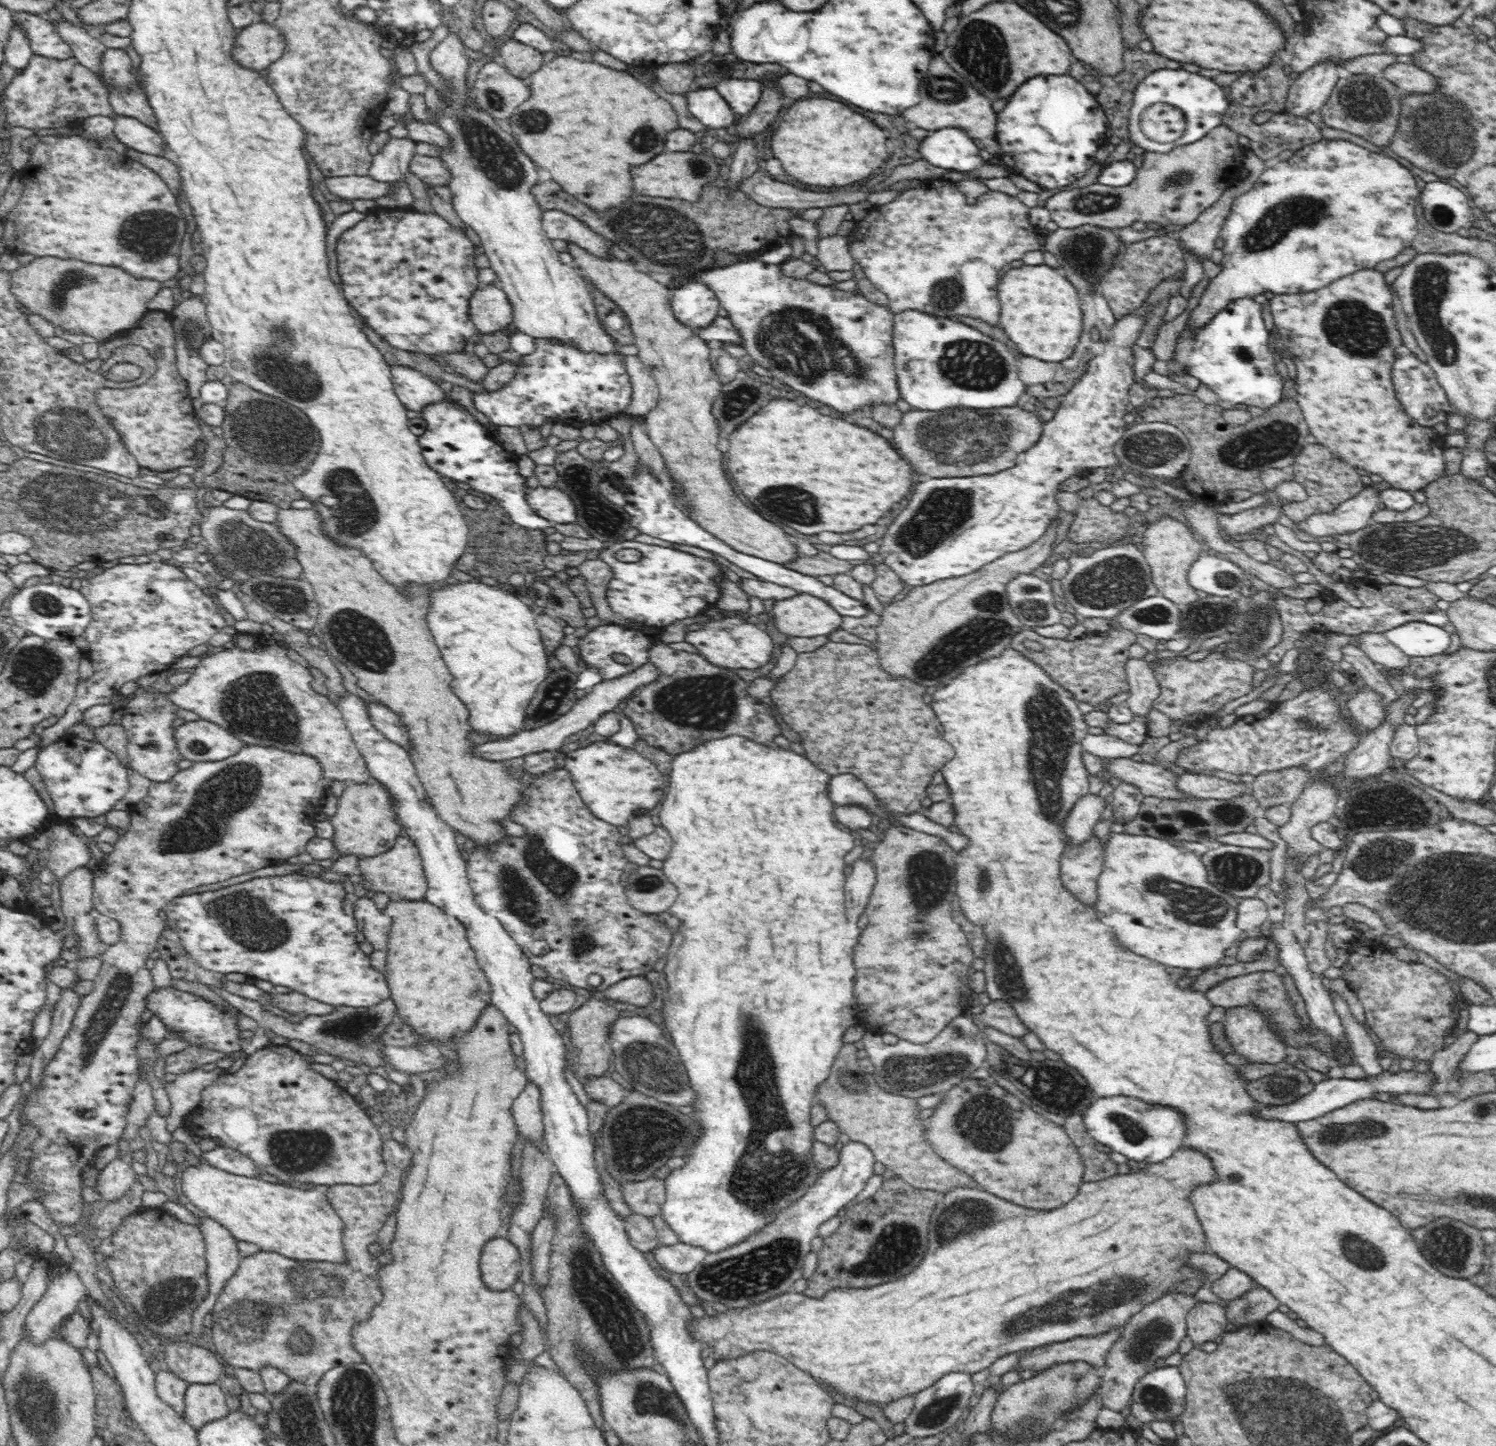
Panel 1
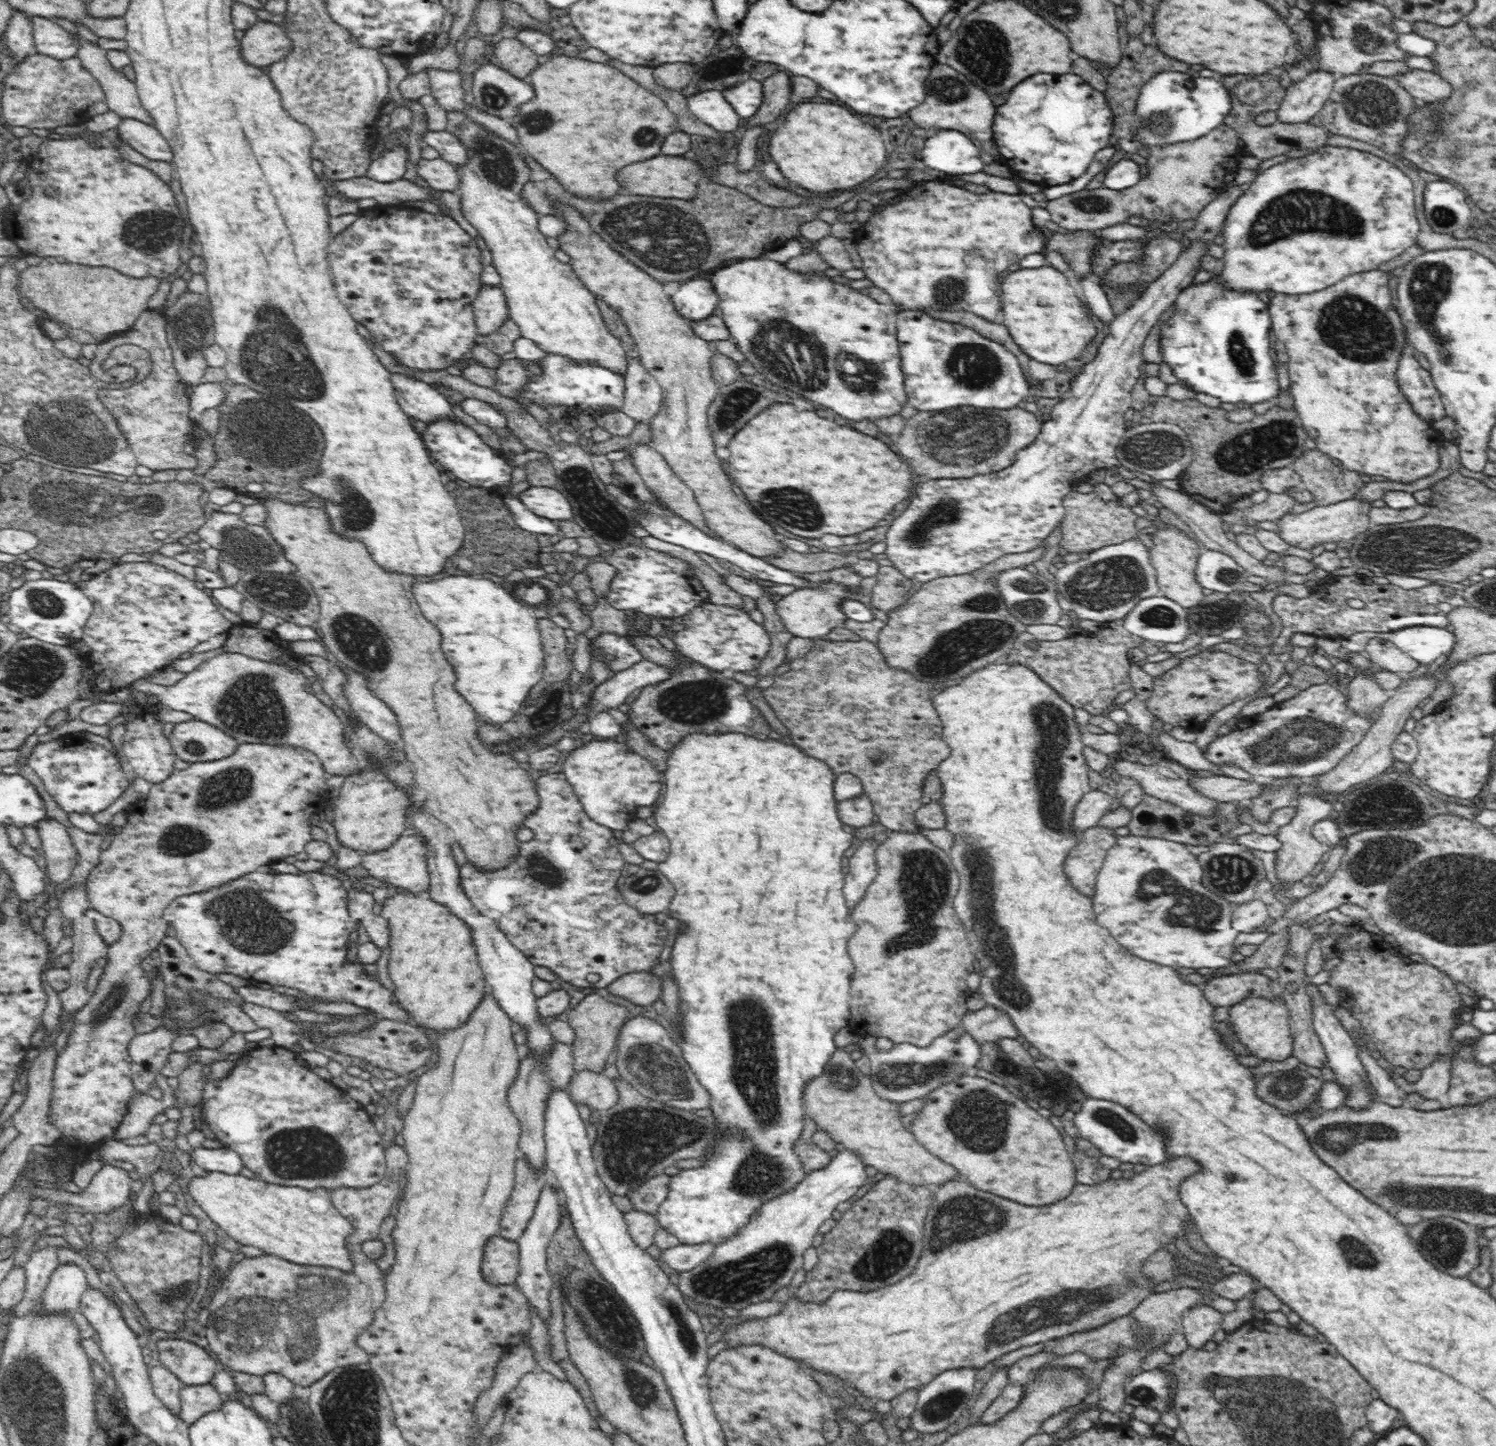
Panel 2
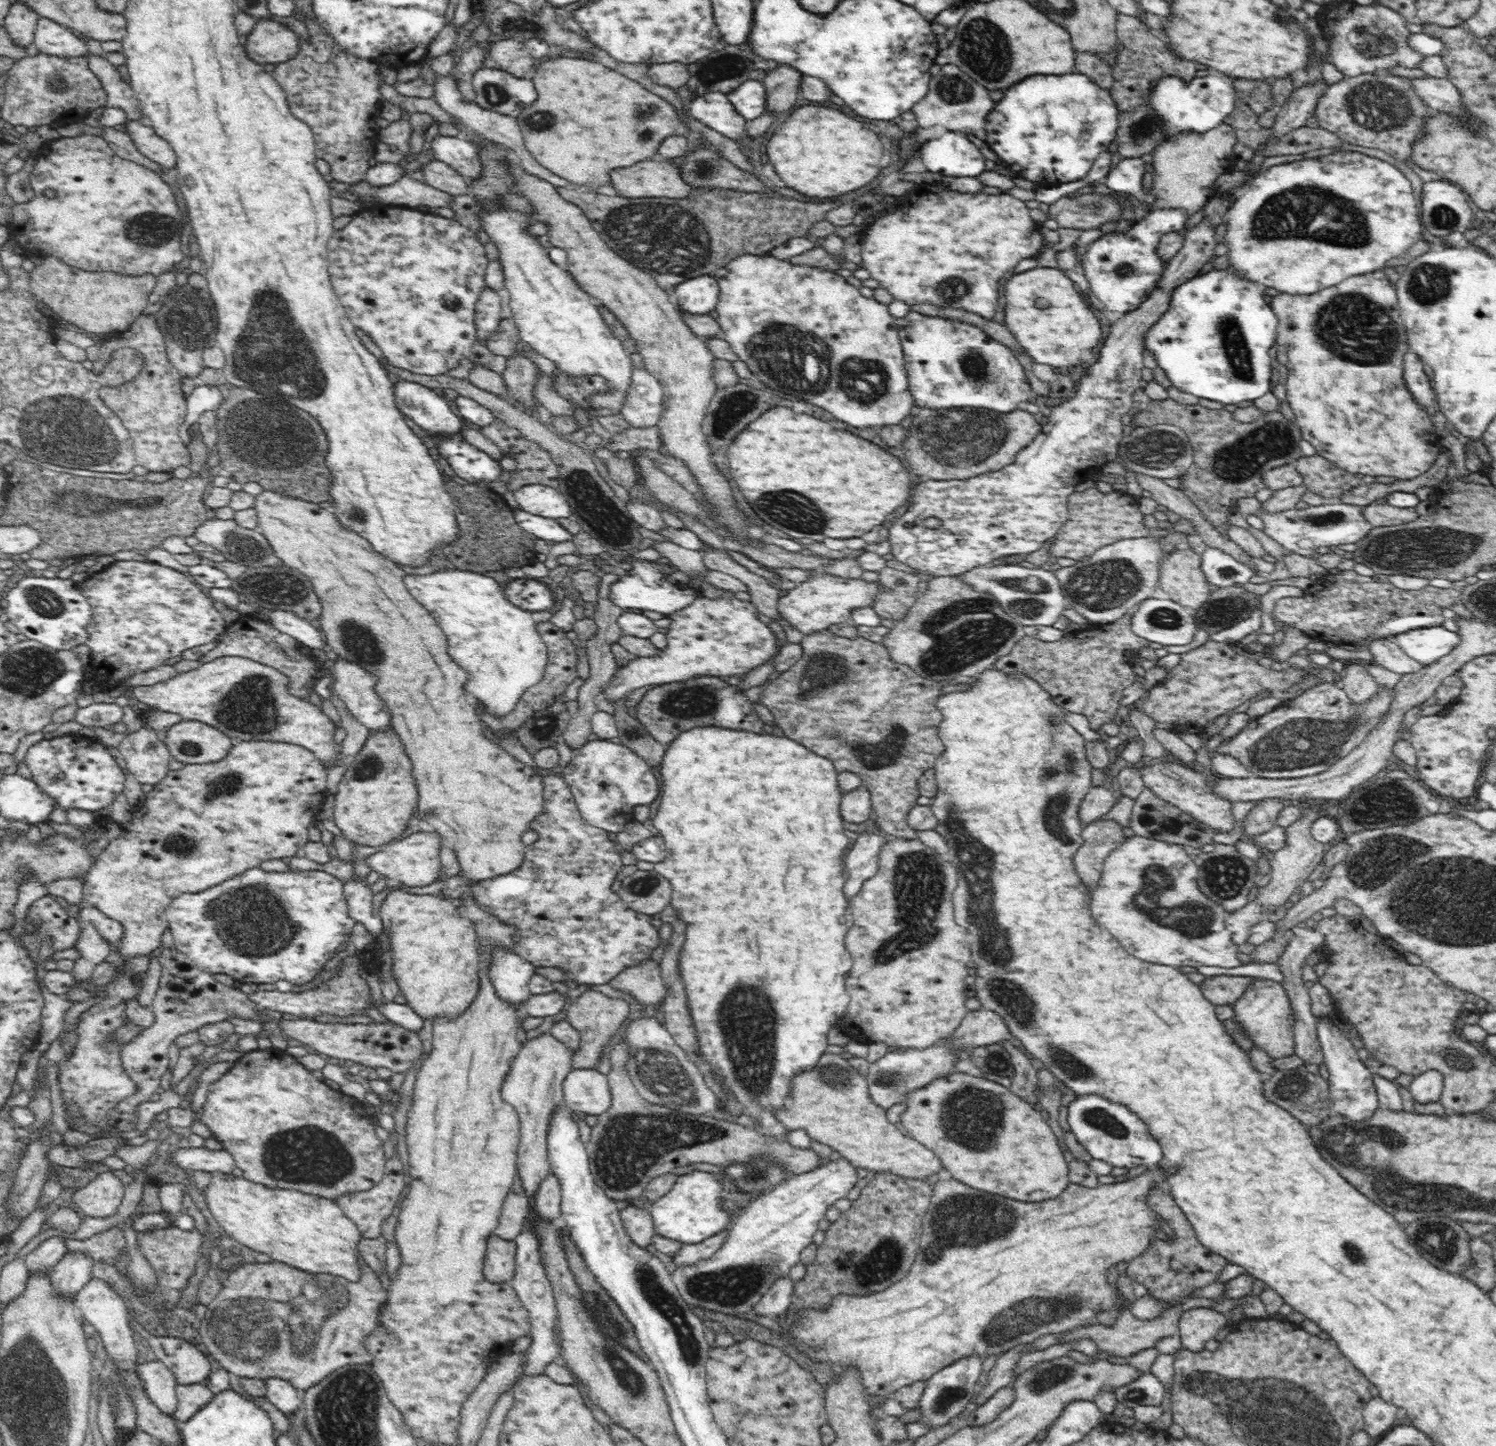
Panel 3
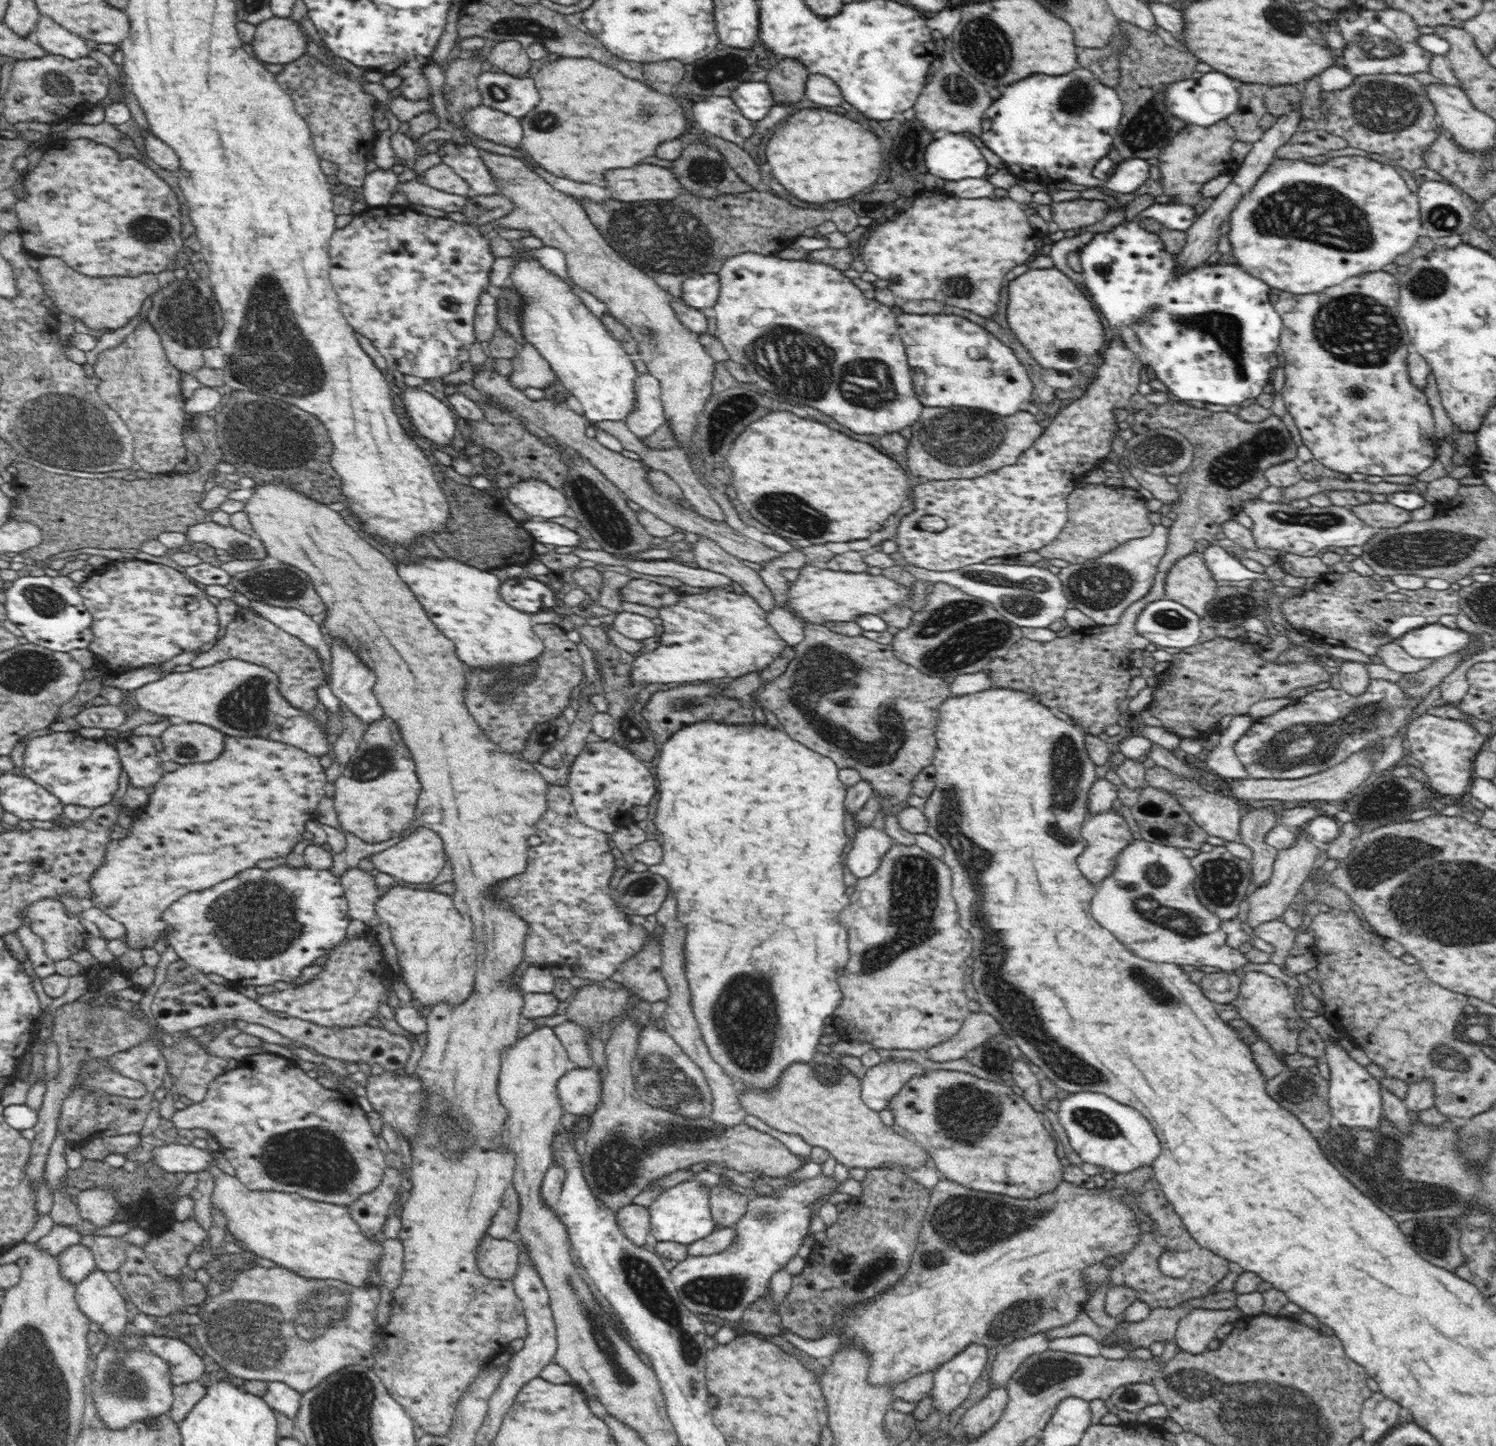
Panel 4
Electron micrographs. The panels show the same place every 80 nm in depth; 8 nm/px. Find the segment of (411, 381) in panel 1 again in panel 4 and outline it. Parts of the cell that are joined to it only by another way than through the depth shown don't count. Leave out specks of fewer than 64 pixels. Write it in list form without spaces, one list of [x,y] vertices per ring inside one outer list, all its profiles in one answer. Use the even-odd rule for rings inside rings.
[[[406,387],[401,398],[407,412],[406,419],[412,420],[412,427],[443,450],[452,450],[456,419],[448,406],[419,387]]]

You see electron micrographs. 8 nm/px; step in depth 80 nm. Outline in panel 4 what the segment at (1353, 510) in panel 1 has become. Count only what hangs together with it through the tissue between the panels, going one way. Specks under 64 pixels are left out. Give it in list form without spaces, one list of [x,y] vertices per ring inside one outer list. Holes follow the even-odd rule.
[[[1256,498],[1242,502],[1242,508],[1253,520],[1250,531],[1254,535],[1258,550],[1261,551],[1265,548],[1275,548],[1300,556],[1316,556],[1328,546],[1362,546],[1368,542],[1376,529],[1356,517],[1349,507],[1334,504],[1328,507],[1309,505],[1305,509],[1297,509],[1290,504],[1271,503]]]

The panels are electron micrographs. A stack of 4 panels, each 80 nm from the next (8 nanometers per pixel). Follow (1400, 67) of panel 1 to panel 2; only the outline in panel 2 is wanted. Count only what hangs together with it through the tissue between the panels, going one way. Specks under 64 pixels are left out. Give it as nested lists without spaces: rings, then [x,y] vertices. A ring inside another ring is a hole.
[[[1411,69],[1394,77],[1416,100],[1426,103],[1445,101],[1451,93],[1451,86],[1438,73]]]

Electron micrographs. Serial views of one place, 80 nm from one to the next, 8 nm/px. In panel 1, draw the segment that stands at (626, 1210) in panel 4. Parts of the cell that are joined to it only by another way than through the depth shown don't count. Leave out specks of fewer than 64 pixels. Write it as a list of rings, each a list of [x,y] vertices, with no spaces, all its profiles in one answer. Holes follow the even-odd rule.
[[[631,1213],[624,1218],[625,1229],[632,1246],[638,1250],[649,1253],[658,1247],[659,1238],[651,1217]]]

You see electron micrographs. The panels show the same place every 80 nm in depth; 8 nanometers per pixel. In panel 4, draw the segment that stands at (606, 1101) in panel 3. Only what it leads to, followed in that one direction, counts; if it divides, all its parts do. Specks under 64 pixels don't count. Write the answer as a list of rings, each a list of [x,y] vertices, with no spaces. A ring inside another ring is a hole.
[[[578,1068],[569,1070],[559,1078],[558,1097],[563,1110],[570,1114],[592,1115],[596,1112],[603,1095],[603,1082],[596,1068]]]

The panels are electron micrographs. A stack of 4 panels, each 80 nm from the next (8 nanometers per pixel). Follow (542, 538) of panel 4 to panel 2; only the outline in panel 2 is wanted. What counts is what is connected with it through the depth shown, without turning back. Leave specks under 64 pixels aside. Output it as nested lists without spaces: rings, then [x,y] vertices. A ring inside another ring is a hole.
[[[509,490],[501,494],[503,502],[508,508],[512,518],[520,528],[535,535],[549,534],[562,536],[561,530],[552,520],[542,518],[526,508],[526,505],[520,501],[519,495],[512,495]]]

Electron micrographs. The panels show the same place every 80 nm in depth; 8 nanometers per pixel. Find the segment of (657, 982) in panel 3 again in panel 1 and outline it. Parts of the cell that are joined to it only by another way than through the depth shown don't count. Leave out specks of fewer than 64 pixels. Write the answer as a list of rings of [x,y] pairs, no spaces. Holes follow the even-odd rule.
[[[644,975],[624,978],[602,992],[610,1000],[628,1002],[628,1004],[634,1004],[637,1007],[651,1004],[654,997],[652,985],[646,981]]]

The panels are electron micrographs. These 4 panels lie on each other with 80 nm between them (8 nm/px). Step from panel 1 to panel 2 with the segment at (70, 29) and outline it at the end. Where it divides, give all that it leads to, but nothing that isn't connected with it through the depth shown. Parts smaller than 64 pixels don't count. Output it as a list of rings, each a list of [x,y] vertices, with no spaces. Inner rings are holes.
[[[69,33],[79,44],[76,57],[97,78],[105,92],[109,110],[118,113],[122,119],[133,118],[146,124],[153,125],[154,119],[142,107],[134,82],[126,79],[124,73],[116,70],[108,60],[107,50],[98,43],[92,43],[80,38],[77,34]]]

